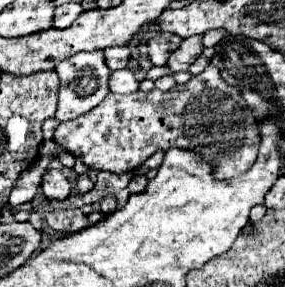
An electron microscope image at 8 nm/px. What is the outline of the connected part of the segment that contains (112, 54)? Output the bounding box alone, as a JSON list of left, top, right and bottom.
[103,45,131,71]

